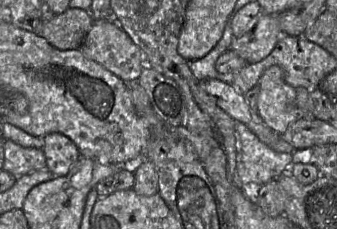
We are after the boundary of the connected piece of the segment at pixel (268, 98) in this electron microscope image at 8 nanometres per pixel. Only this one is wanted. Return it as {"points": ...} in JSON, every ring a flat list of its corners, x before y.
{"points":[[273,65,266,69,259,80,258,114,278,134,300,116,296,105,296,88,284,80,284,71]]}

